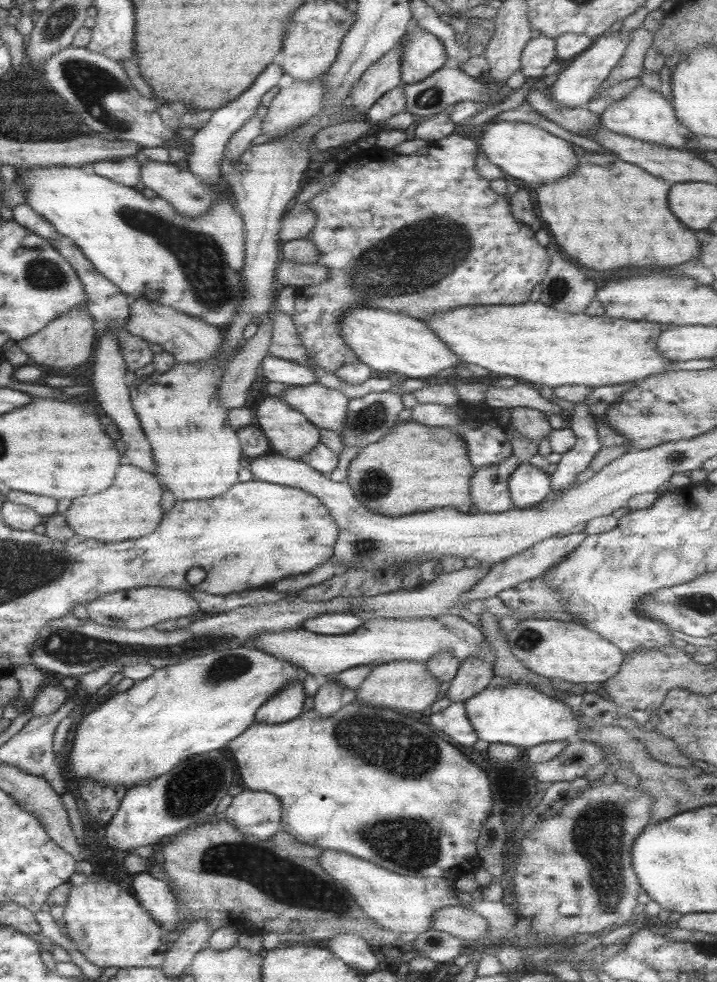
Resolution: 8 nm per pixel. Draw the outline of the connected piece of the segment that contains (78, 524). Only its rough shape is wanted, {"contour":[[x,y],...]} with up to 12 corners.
{"contour":[[119,466],[109,488],[73,498],[79,537],[128,541],[164,514],[153,474]]}

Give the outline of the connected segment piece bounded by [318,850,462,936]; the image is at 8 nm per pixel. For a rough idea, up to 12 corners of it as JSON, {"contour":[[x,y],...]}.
{"contour":[[322,850],[318,865],[369,921],[428,932],[451,881]]}

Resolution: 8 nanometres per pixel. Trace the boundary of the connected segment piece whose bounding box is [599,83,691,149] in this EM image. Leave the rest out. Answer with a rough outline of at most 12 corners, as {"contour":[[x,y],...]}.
{"contour":[[634,86],[601,111],[609,132],[689,149],[671,104]]}

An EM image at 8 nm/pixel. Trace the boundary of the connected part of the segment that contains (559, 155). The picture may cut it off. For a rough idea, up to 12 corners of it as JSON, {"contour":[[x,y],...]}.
{"contour":[[490,121],[479,151],[532,188],[578,167],[570,144],[526,122]]}

